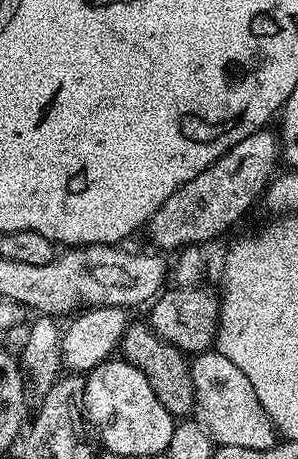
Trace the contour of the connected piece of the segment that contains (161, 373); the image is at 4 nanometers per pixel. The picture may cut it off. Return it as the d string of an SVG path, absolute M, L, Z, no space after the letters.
M134 321L125 329L125 334L121 338L119 354L124 361L137 366L143 372L143 376L147 376L147 384L151 384L155 396L159 396L159 404L163 404L163 408L167 408L169 414L189 416L194 413L193 367L186 351L163 340L144 321Z

